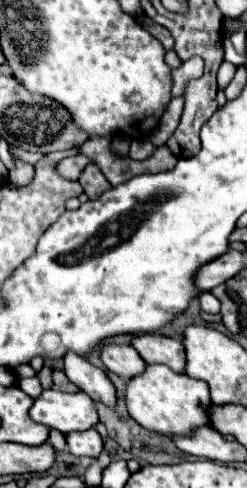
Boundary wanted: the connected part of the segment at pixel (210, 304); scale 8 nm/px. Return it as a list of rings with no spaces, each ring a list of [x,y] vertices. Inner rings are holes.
[[[201,292],[199,294],[199,302],[201,302],[201,310],[209,312],[209,314],[217,314],[219,312],[219,300],[209,294],[209,292]]]

